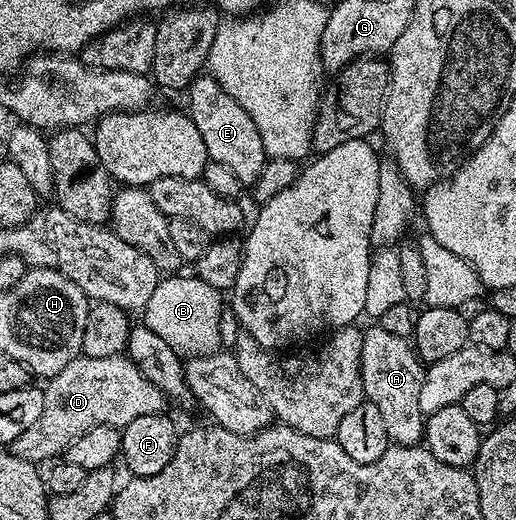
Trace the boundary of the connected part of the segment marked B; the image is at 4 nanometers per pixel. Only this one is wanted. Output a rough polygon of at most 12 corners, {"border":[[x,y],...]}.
{"border":[[159,280],[143,324],[188,357],[221,348],[223,294]]}

